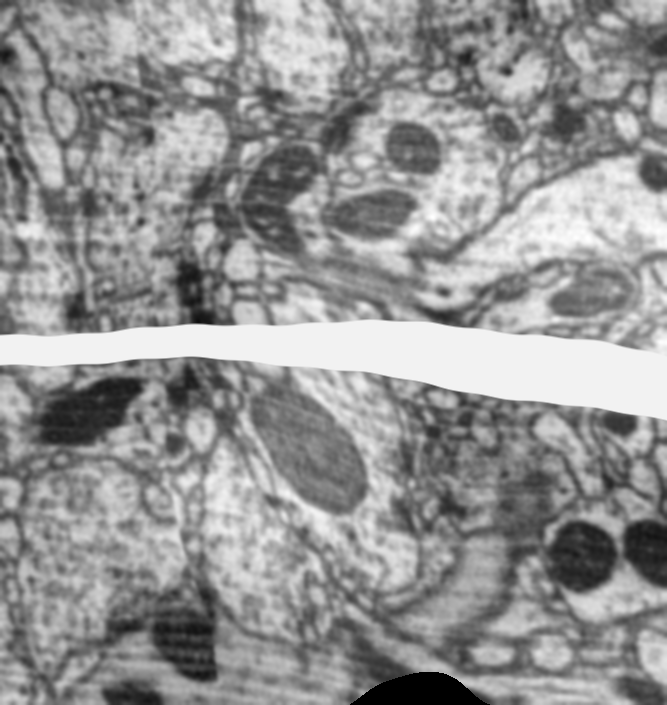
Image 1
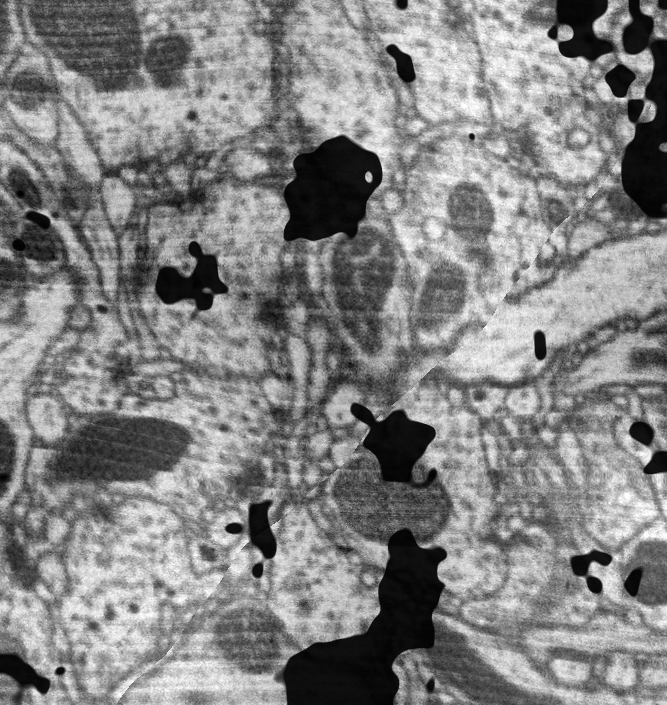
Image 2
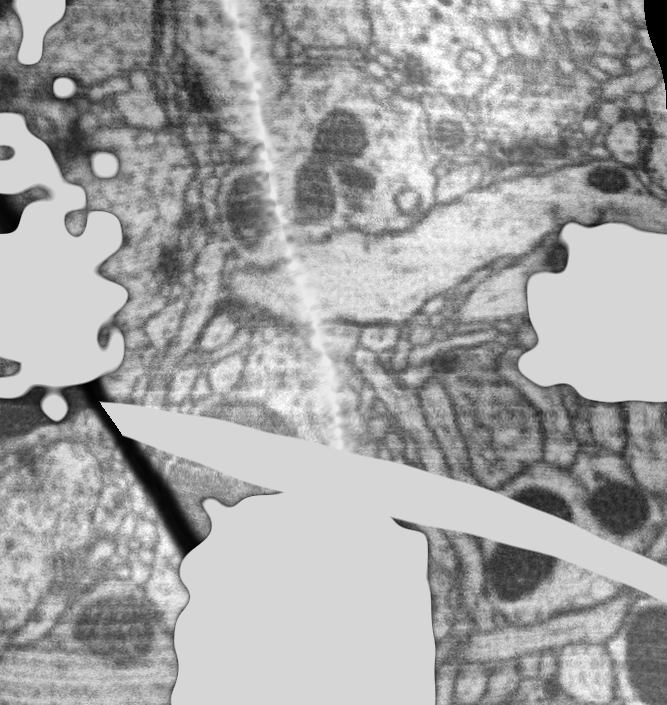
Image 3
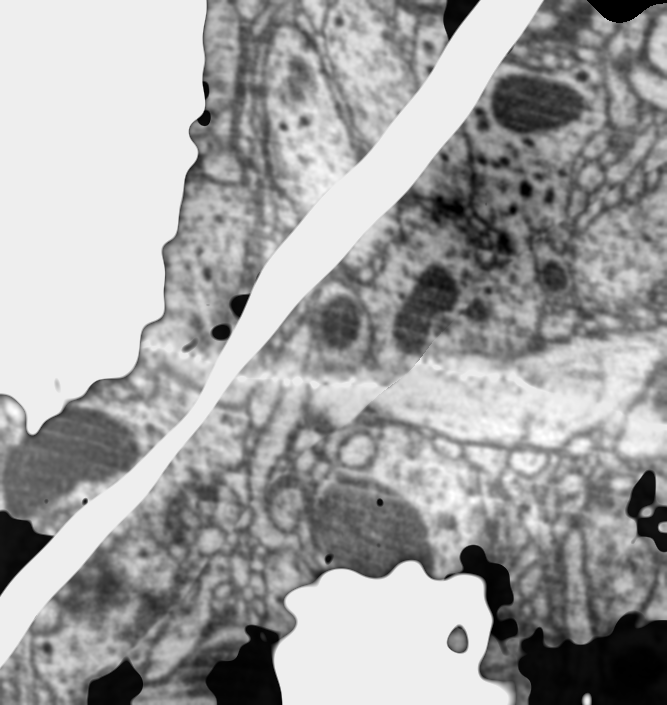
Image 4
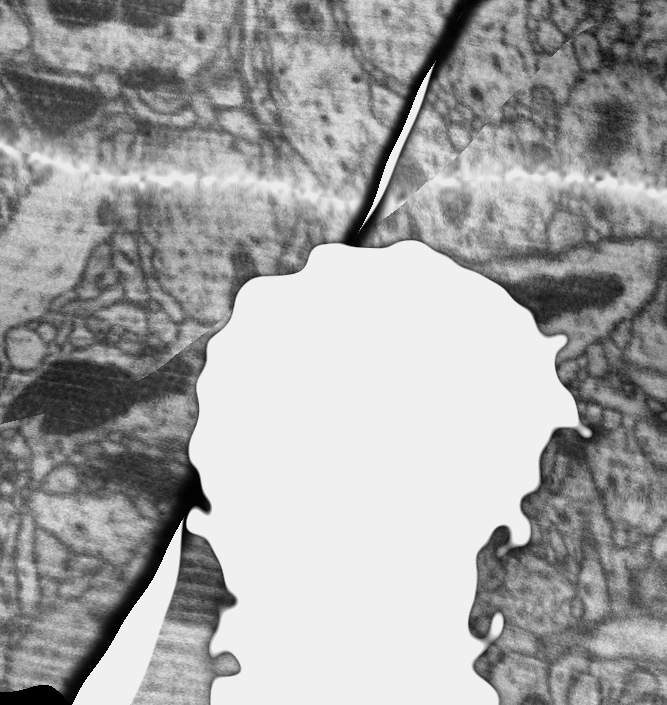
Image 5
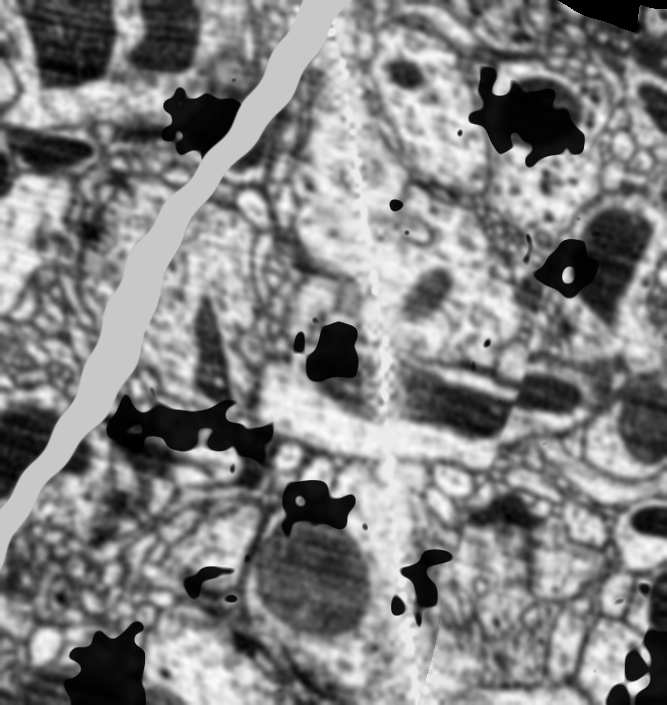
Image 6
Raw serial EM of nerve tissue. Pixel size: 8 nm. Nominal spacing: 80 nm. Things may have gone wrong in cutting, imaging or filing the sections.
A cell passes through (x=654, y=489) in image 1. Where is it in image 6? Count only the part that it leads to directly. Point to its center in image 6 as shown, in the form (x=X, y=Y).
(x=617, y=589)

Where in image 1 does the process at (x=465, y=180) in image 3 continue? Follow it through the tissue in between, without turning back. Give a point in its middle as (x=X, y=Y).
(x=525, y=175)

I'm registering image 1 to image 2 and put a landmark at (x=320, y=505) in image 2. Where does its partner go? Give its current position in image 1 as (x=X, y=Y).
(x=242, y=434)

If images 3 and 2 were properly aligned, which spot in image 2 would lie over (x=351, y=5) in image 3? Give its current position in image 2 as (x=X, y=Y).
(x=473, y=82)

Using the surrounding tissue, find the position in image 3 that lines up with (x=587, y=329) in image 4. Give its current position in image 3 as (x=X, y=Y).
(x=485, y=184)

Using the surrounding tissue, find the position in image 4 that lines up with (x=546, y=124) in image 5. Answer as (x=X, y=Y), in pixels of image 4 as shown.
(x=561, y=244)

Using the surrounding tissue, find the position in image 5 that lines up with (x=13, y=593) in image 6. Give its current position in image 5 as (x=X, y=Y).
(x=103, y=501)

